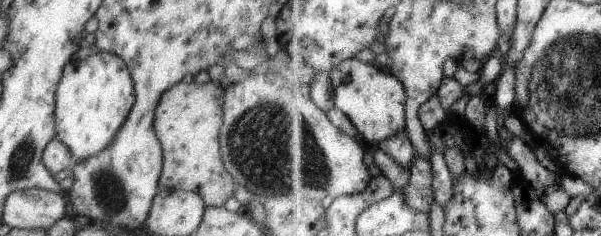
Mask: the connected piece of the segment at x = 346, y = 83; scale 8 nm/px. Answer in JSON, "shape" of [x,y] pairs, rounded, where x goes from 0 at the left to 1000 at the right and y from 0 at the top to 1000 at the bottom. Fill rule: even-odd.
{"shape":[[[591,242],[566,271],[552,301],[552,318],[559,364],[561,453],[571,462],[591,517],[591,534],[604,568],[602,593],[616,627],[624,627],[657,568],[677,551],[679,381],[661,318]]]}

